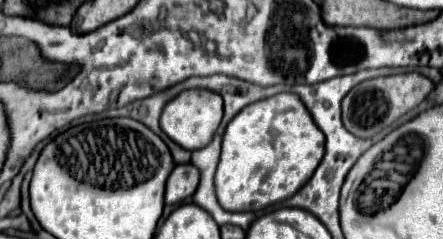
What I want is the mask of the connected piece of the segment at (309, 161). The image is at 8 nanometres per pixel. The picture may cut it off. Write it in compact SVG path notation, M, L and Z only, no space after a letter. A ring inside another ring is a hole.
M280 92L246 106L226 126L216 170L216 196L224 210L262 210L290 198L308 182L324 156L326 138L294 92Z

